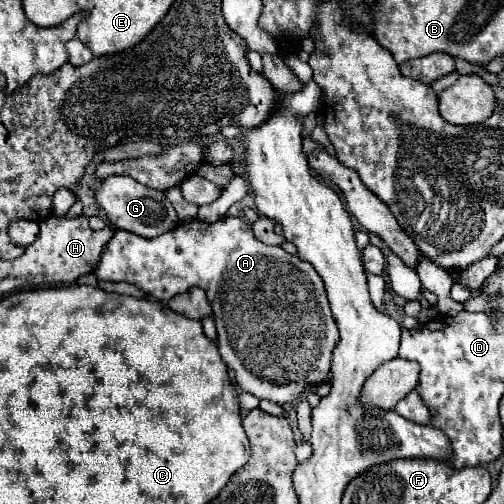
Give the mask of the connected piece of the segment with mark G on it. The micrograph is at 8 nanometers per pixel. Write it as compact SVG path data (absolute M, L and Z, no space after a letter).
M111 175L109 179L103 179L99 189L95 191L95 201L101 205L101 209L105 209L107 219L113 227L131 231L131 233L147 237L147 239L163 235L165 231L171 231L179 223L177 213L173 211L173 205L165 199L165 195L161 191L145 187L127 175L121 175L121 177Z

